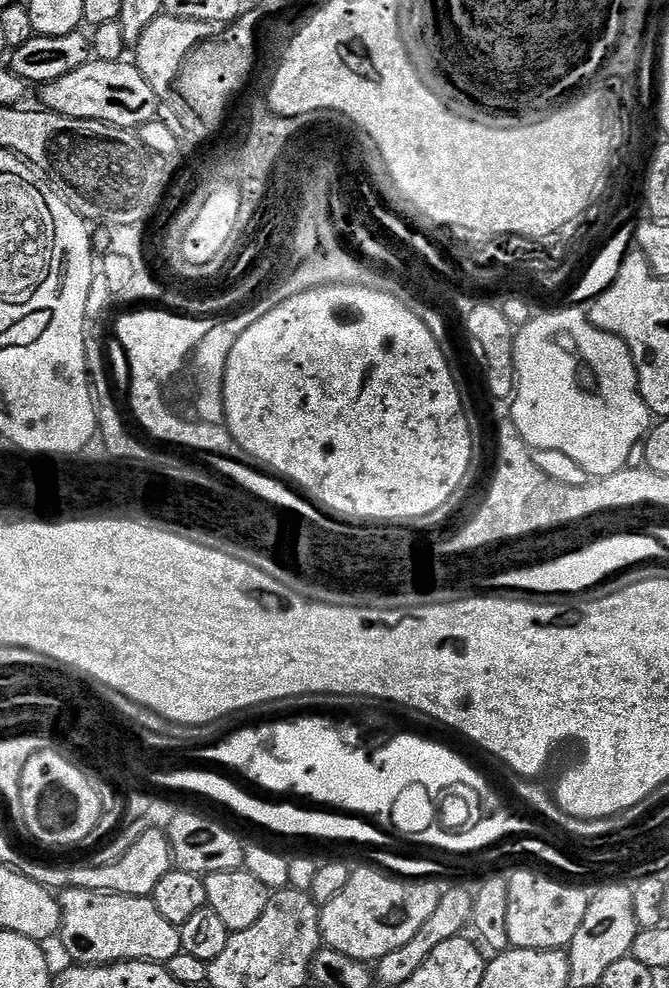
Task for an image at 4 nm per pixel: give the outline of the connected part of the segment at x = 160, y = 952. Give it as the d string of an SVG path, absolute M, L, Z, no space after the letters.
M85 888L63 889L58 899L64 909L64 922L60 926L59 943L64 943L69 961L77 965L117 964L120 960L153 960L167 965L174 954L182 951L180 930L158 912L151 898L123 896L113 892L95 892Z

